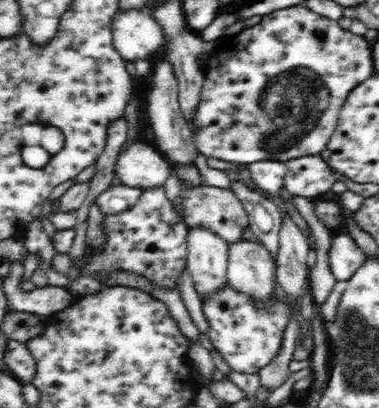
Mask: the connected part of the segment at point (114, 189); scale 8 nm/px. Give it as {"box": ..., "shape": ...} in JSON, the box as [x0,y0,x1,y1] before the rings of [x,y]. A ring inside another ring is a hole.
{"box":[95,184,143,215],"shape":[[[120,184],[110,186],[106,191],[103,191],[96,199],[95,204],[103,215],[114,215],[114,213],[122,213],[128,211],[141,196],[143,189],[139,187],[128,187]]]}

